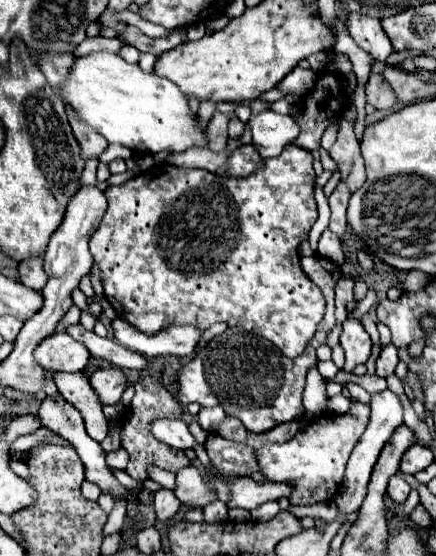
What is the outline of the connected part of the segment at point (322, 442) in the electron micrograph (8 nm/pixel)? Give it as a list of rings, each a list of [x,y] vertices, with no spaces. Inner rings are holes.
[[[351,398],[351,408],[341,416],[325,416],[305,426],[297,436],[285,444],[265,444],[257,450],[257,460],[261,474],[273,482],[293,484],[293,496],[289,498],[295,506],[309,506],[317,502],[327,502],[335,496],[349,454],[357,440],[361,438],[365,424],[369,422],[369,404]]]

